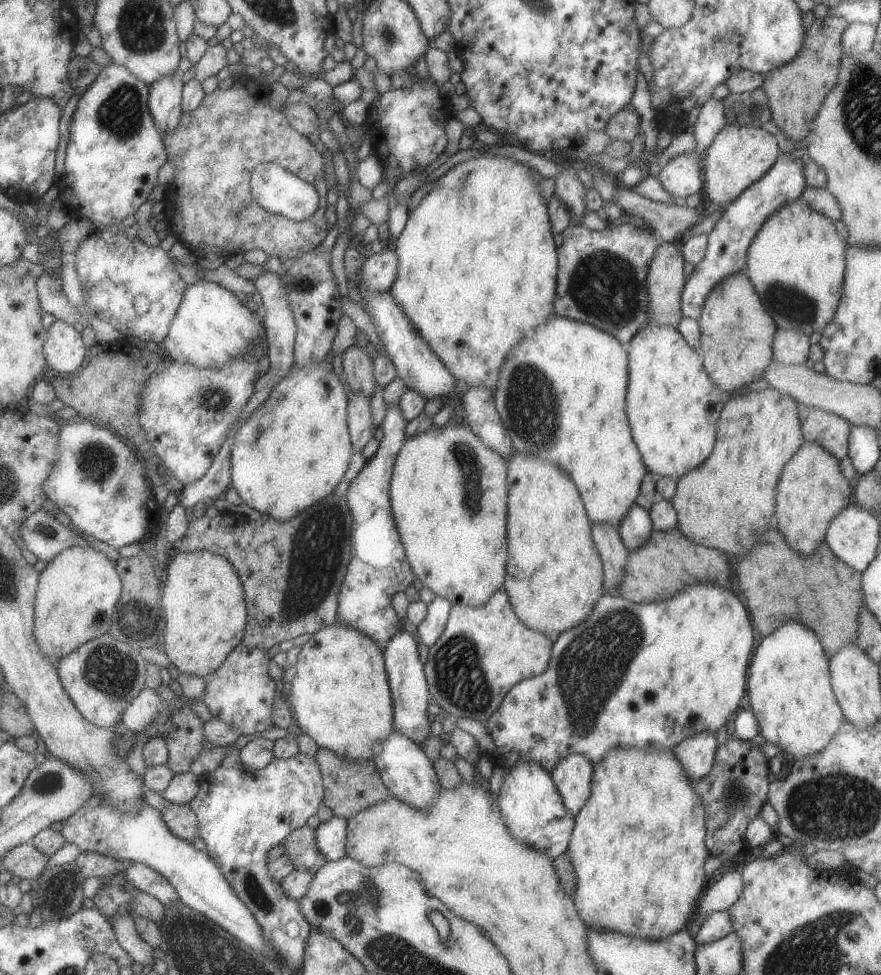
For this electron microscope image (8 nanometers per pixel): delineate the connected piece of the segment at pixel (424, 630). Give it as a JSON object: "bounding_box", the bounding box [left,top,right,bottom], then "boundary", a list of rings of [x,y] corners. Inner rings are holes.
{"bounding_box":[412,595,453,648],"boundary":[[[436,595],[436,598],[431,600],[427,606],[426,618],[412,631],[415,633],[418,643],[430,648],[438,638],[441,638],[453,604]]]}

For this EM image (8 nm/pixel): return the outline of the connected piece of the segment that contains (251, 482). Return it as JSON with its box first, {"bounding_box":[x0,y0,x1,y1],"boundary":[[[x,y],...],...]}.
{"bounding_box":[230,362,355,521],"boundary":[[[308,362],[291,371],[276,383],[268,400],[260,404],[252,416],[238,428],[230,452],[232,476],[230,487],[240,495],[241,502],[267,517],[287,521],[316,502],[334,493],[344,479],[350,458],[355,453],[348,428],[348,390],[342,378],[328,362]]]}

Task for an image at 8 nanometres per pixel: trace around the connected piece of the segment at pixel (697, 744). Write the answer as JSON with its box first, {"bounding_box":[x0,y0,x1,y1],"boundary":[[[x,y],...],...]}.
{"bounding_box":[672,732,718,783],"boundary":[[[700,732],[692,738],[682,740],[673,748],[672,754],[678,758],[678,764],[682,764],[682,768],[686,770],[686,776],[695,783],[712,772],[717,744],[718,740],[712,732]]]}

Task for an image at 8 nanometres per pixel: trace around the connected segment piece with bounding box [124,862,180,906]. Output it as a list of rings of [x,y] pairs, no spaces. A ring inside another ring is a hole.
[[[131,862],[130,866],[126,867],[124,876],[126,876],[126,880],[130,880],[136,886],[136,889],[154,896],[165,906],[172,906],[172,904],[180,902],[176,888],[160,872],[156,872],[154,868],[150,868],[146,864]]]

